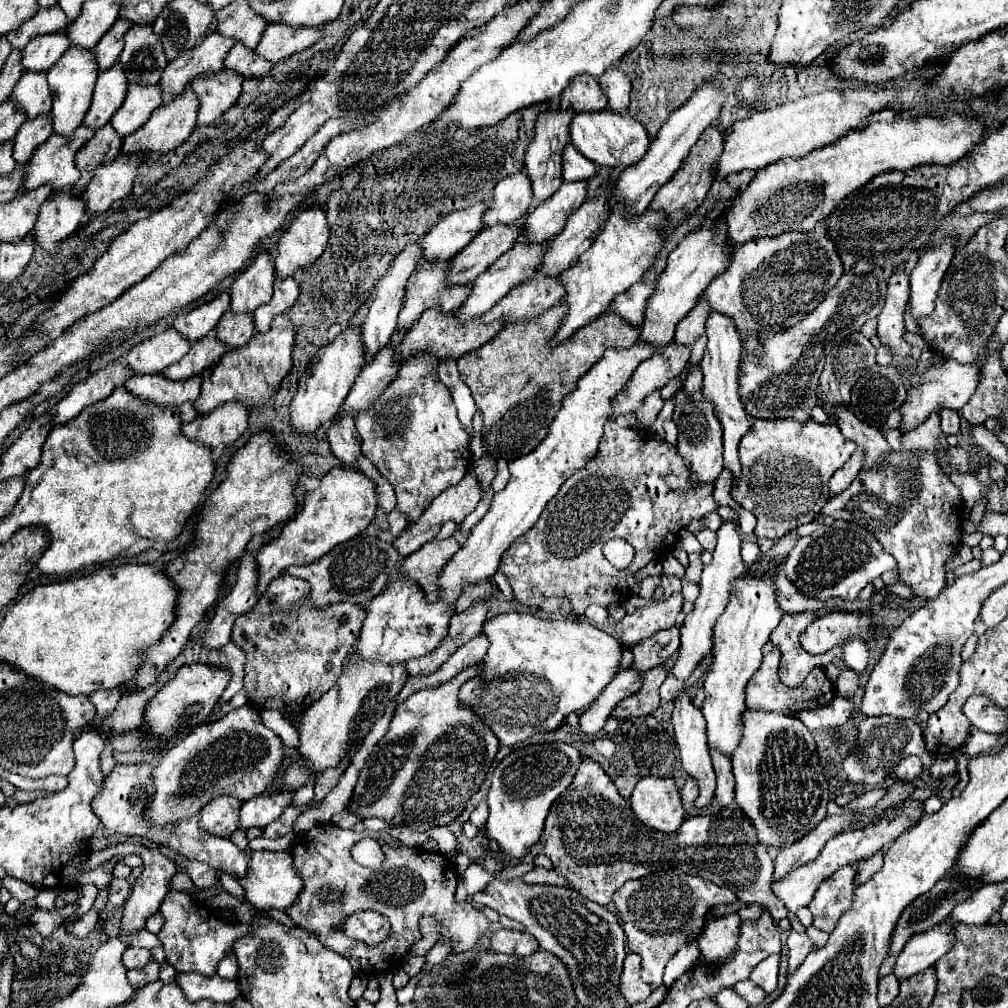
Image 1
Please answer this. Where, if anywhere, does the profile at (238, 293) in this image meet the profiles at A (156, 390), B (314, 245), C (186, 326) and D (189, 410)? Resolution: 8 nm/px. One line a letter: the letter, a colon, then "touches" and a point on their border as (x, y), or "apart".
A: apart
B: touches (274, 270)
C: touches (229, 298)
D: apart

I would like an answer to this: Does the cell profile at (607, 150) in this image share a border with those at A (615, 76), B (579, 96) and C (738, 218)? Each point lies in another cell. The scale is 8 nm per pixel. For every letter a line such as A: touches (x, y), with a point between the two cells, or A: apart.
A: touches (615, 112)
B: touches (590, 112)
C: apart

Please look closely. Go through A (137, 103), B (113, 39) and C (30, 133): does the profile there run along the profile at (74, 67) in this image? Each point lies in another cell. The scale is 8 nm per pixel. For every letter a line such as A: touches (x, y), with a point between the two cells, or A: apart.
A: apart
B: touches (94, 61)
C: touches (51, 123)

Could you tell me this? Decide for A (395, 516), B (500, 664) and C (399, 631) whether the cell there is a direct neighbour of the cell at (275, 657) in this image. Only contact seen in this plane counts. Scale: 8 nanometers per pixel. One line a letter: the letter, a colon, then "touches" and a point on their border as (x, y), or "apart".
A: apart
B: apart
C: touches (359, 629)

